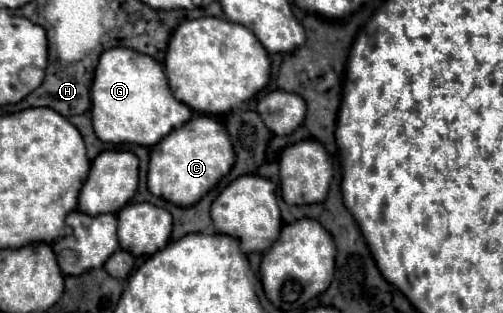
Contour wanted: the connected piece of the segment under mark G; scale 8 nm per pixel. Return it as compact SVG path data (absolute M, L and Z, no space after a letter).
M107 49L101 53L91 87L91 119L101 141L151 147L169 131L187 123L191 115L185 103L173 99L159 61L133 49Z

